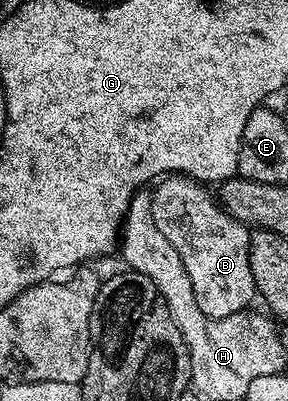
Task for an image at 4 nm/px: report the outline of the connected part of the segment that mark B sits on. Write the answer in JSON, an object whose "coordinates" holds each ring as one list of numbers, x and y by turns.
{"coordinates":[[171,173,153,188,150,208,156,229,160,229,160,233,164,233,168,241,172,241,176,253,180,253,194,290,202,297,210,295,210,307,208,303,206,315,209,319,223,319,237,311,247,310,253,304,250,302,255,302,256,299,250,264,250,231,240,220,234,219,213,194,210,196,206,191,209,190,198,180,181,173]]}

